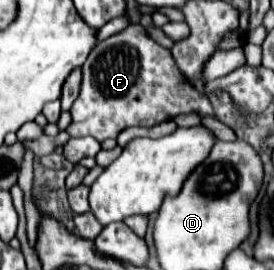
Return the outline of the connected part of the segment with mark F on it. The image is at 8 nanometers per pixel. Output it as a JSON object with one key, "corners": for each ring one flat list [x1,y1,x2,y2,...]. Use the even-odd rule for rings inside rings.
{"corners":[[139,24,127,26,111,38,97,42,81,70,81,92,71,106,71,124,67,126,67,134,73,138,93,136,103,142,108,138,116,139,117,134,129,126,151,128,179,114,215,118,211,100,195,90,195,86,179,72,173,54,151,40]]}

